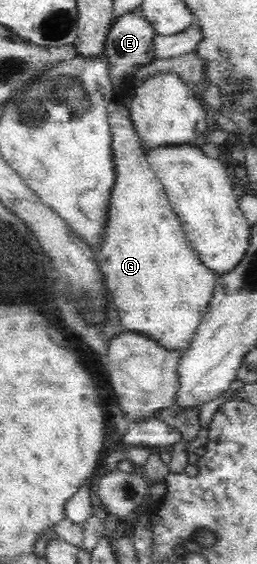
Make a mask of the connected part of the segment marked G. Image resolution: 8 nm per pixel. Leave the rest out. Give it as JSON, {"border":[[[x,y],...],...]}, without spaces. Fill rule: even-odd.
{"border":[[[111,101],[107,105],[107,112],[112,134],[116,179],[108,202],[107,222],[102,234],[103,242],[99,246],[99,252],[94,254],[105,278],[111,311],[117,326],[153,337],[165,349],[184,353],[190,347],[203,316],[207,314],[217,275],[203,265],[197,252],[186,239],[180,220],[165,194],[164,186],[146,159],[146,153],[141,149],[141,139],[131,122],[129,108]]]}

